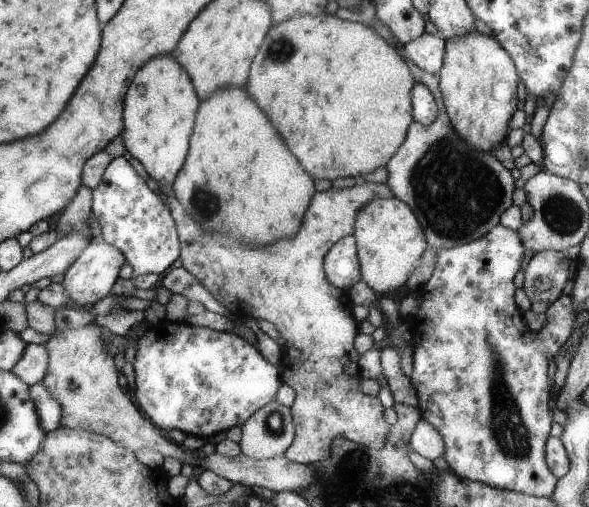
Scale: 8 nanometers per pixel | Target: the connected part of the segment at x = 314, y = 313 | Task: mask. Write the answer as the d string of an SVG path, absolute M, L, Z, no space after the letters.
M359 180L351 187L342 189L328 188L323 192L315 192L304 214L303 222L297 234L289 239L280 239L263 248L241 246L235 240L221 238L204 231L189 216L181 203L173 196L170 187L159 186L159 191L165 195L165 206L169 209L174 220L179 241L179 260L189 274L192 274L201 286L204 286L213 298L220 302L235 318L267 320L271 322L284 341L283 352L278 364L281 367L281 380L295 391L295 398L290 406L293 424L296 426L296 437L292 444L285 449L283 457L309 465L324 461L329 454L329 444L335 437L345 437L351 442L362 444L368 449L383 449L385 436L389 432L388 422L385 422L383 408L376 396L365 396L357 390L359 386L359 368L357 360L359 353L353 346L357 334L357 324L351 318L351 312L345 308L351 306L347 292L334 287L324 273L323 260L325 253L345 235L352 235L355 230L357 212L376 198L388 199L393 197L386 183L372 183Z

